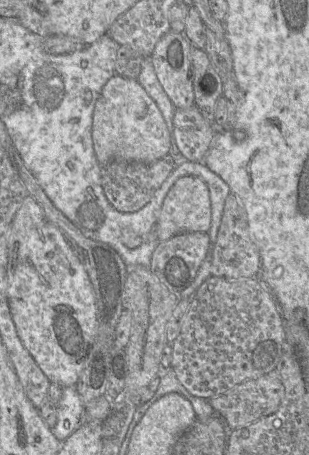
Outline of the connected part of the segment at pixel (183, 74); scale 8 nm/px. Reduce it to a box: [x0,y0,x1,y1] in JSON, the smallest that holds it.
[150,31,195,109]

